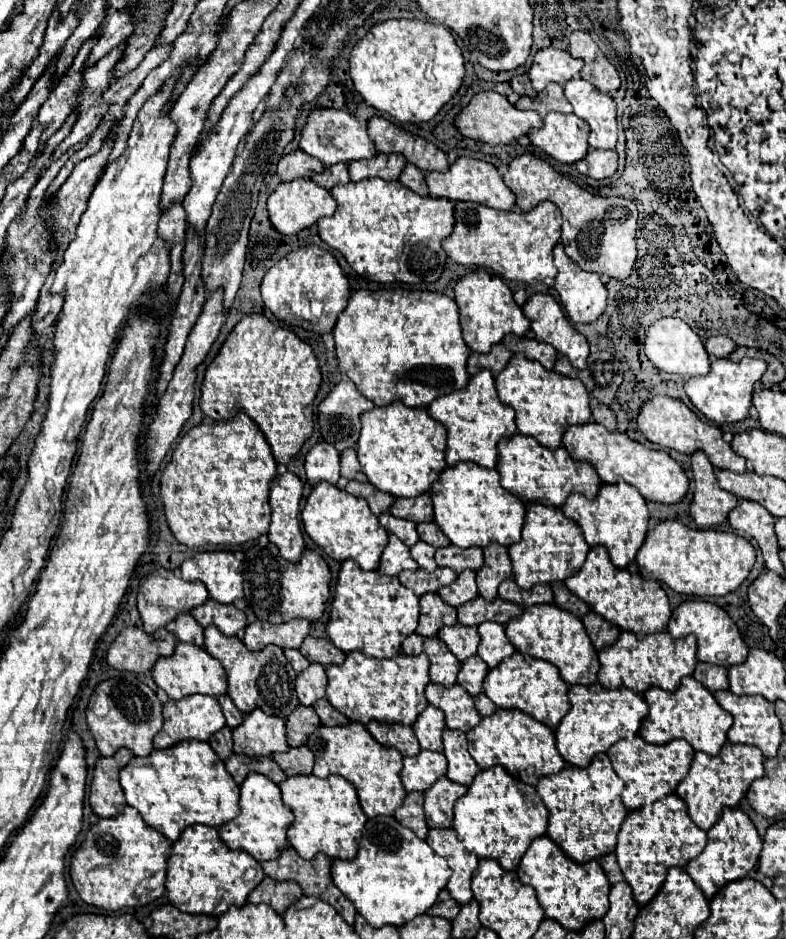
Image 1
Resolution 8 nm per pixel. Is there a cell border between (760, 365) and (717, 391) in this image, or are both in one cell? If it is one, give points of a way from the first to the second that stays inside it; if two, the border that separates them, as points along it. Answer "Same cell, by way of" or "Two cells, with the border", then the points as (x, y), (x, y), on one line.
Same cell, by way of (740, 385)

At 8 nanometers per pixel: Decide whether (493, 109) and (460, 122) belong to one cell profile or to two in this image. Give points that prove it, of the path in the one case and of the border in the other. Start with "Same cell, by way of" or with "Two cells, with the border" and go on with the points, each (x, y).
Same cell, by way of (477, 114)

